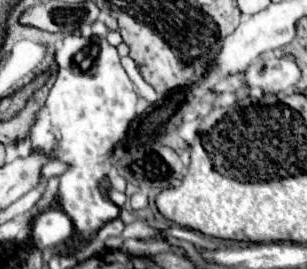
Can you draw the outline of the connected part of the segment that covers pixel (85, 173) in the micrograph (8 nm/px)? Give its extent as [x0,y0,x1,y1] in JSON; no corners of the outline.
[30,36,148,238]

